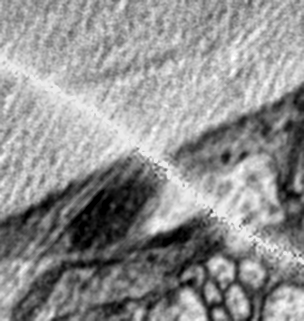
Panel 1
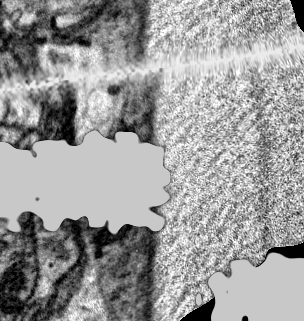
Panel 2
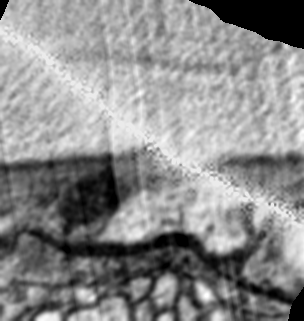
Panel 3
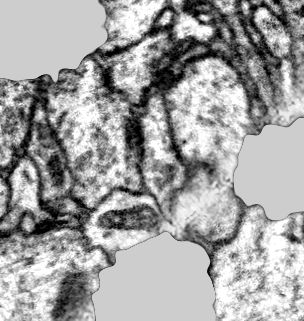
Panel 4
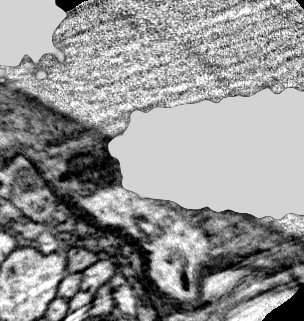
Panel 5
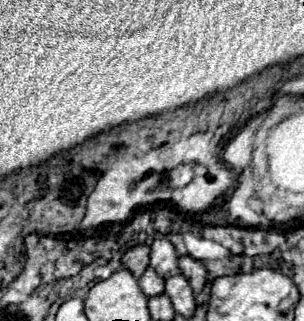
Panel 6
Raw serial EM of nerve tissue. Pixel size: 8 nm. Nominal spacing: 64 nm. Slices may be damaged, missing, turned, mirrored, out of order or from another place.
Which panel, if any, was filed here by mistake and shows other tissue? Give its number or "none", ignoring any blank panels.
4

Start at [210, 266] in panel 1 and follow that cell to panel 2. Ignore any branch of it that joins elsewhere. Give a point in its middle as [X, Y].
[27, 114]

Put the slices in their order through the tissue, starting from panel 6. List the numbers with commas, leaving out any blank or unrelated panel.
6, 5, 3, 2, 1

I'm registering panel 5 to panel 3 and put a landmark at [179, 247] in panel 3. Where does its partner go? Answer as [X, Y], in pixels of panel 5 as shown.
[134, 252]

